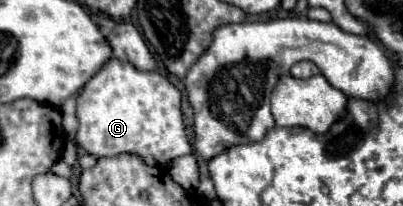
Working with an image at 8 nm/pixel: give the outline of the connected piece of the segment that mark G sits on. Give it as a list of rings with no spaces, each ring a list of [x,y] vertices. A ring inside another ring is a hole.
[[[109,59],[107,65],[95,75],[77,97],[77,137],[75,143],[93,157],[117,157],[121,153],[137,153],[147,165],[169,165],[175,157],[191,153],[189,139],[185,135],[185,123],[181,113],[179,89],[159,73],[143,73],[133,65]]]

